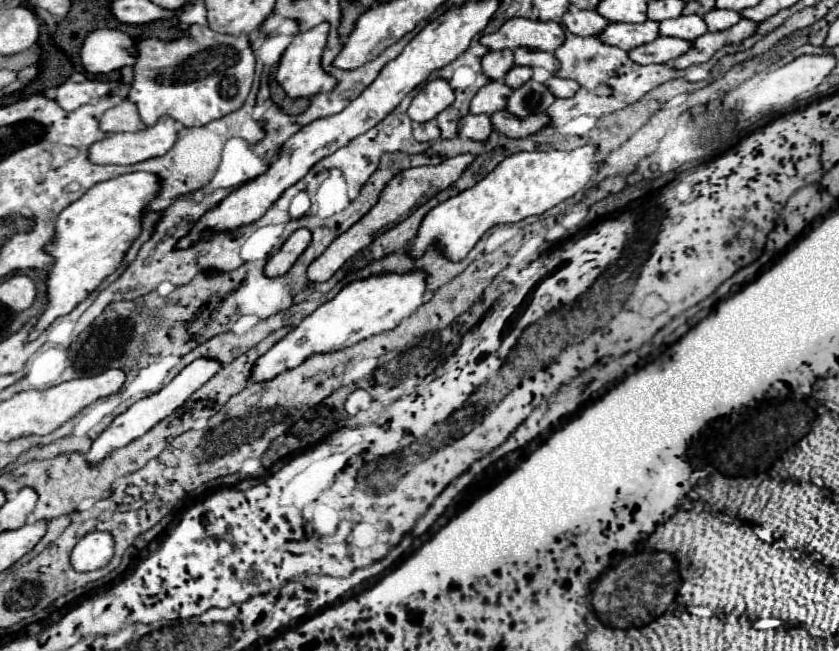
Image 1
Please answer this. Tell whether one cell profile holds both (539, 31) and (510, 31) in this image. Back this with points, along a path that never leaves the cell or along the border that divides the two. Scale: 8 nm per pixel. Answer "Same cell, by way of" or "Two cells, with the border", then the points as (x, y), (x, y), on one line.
Same cell, by way of (525, 33)

